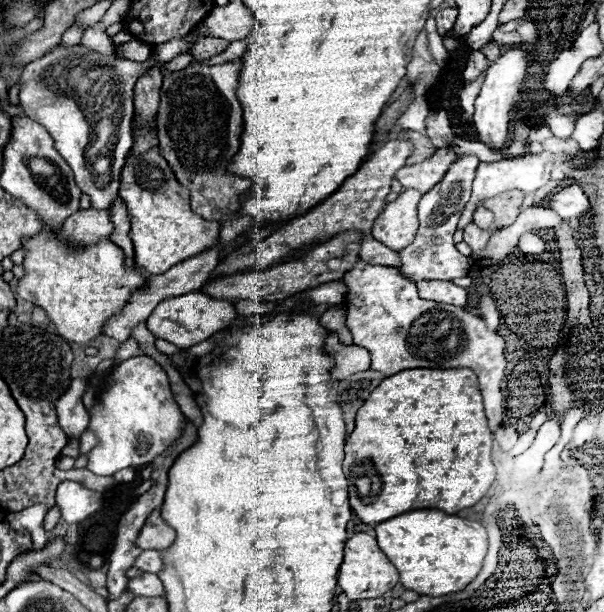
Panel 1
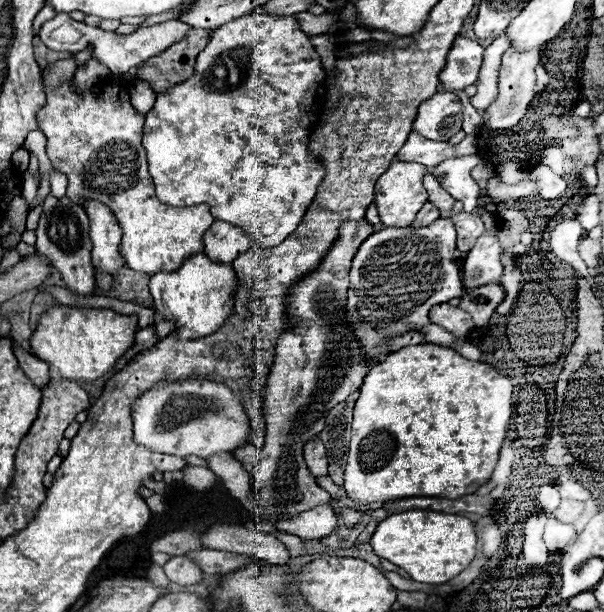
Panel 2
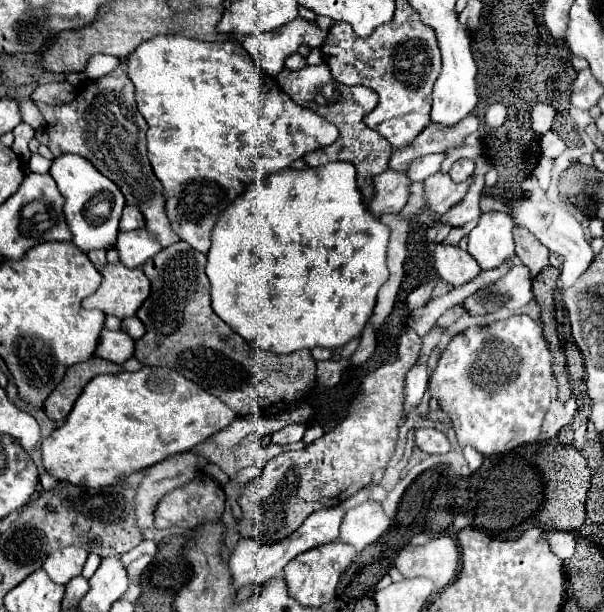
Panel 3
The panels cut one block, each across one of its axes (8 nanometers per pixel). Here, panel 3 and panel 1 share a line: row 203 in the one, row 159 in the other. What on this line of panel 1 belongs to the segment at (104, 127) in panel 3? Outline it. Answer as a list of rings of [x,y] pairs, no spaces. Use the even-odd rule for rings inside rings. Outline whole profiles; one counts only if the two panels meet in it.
[[[154,146],[154,150],[148,150],[146,154],[126,158],[126,164],[120,174],[120,196],[126,204],[130,224],[132,224],[130,238],[134,244],[134,260],[136,260],[136,264],[144,266],[148,274],[162,274],[162,272],[170,270],[172,266],[204,252],[206,248],[210,248],[218,240],[220,224],[204,220],[190,210],[190,192],[178,184],[174,172],[170,170],[168,162],[160,156],[156,146]]]

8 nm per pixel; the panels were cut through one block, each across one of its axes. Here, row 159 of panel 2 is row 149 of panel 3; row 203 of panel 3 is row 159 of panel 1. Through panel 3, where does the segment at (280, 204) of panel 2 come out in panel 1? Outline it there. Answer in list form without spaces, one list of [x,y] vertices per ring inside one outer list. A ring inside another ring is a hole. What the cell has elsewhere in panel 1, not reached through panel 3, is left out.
[[[240,58],[218,66],[200,66],[192,62],[180,72],[166,74],[160,94],[160,108],[156,114],[160,154],[168,160],[176,180],[190,188],[192,210],[206,220],[220,222],[222,244],[230,244],[254,224],[248,216],[238,214],[240,196],[250,190],[252,182],[228,172],[230,160],[242,146],[242,106],[236,98],[240,66]]]

